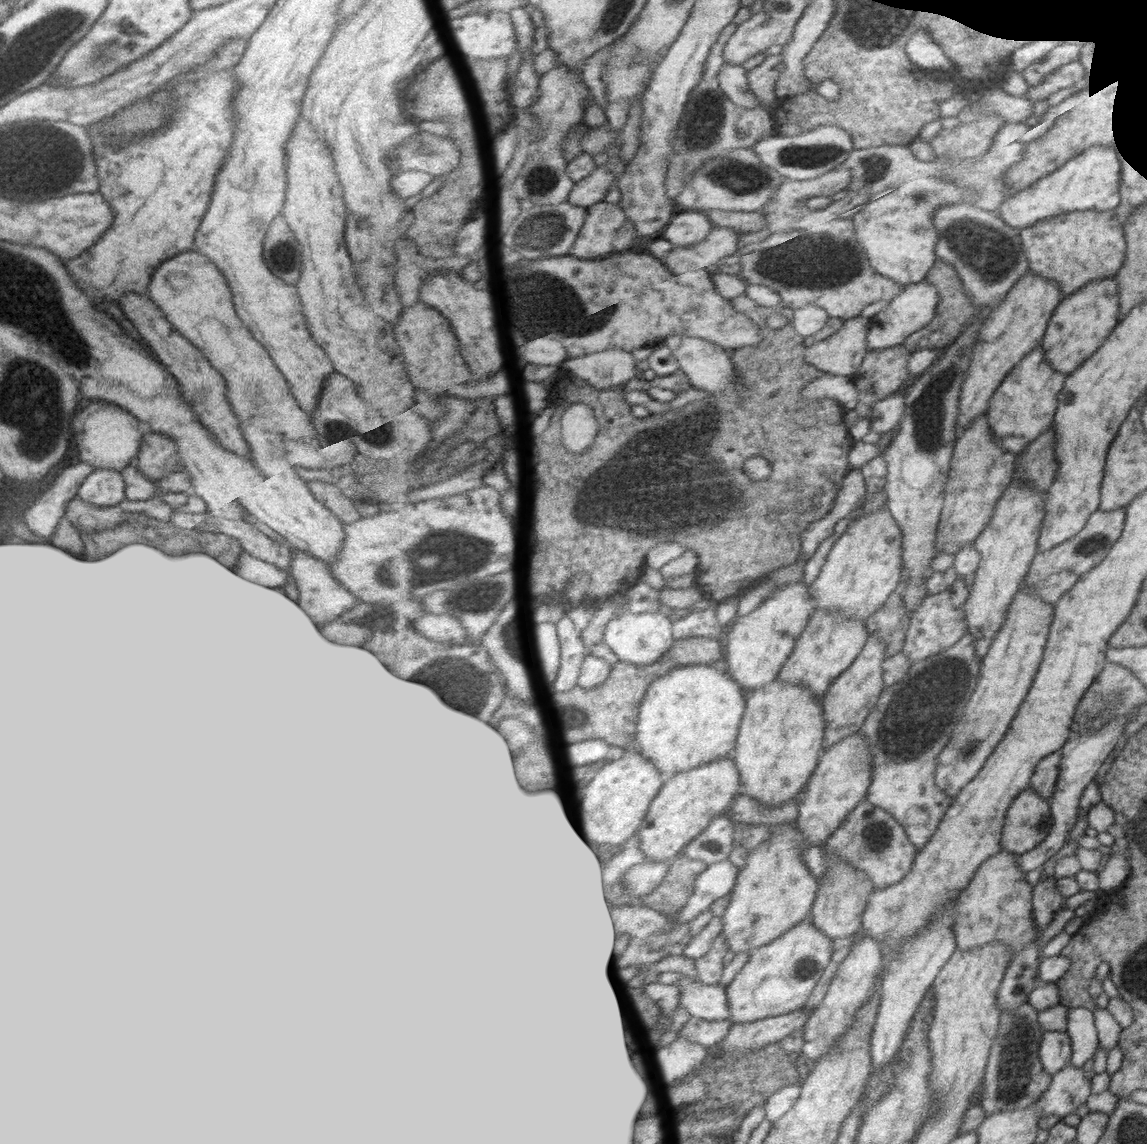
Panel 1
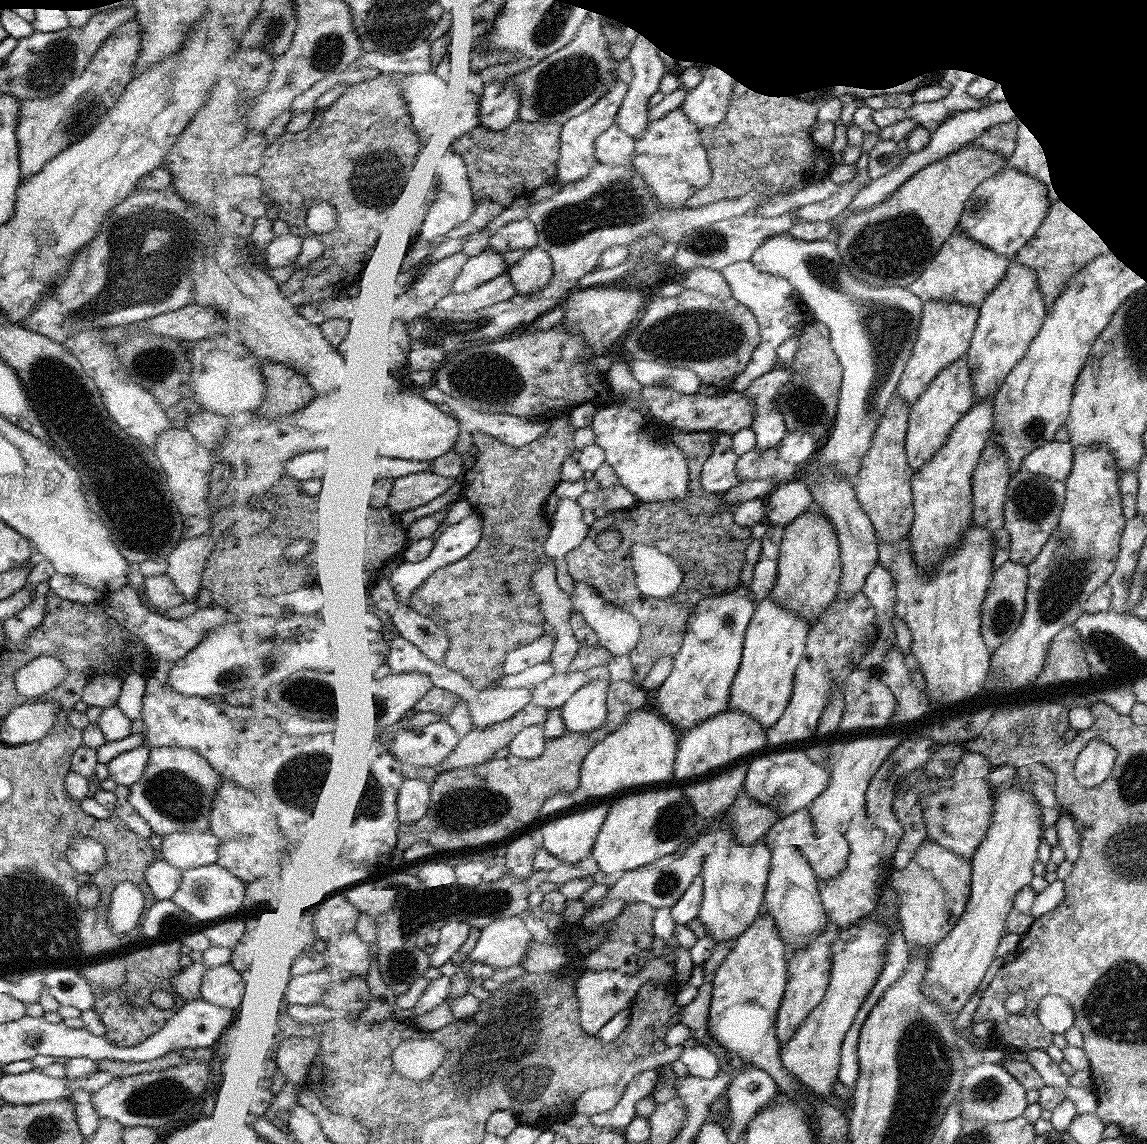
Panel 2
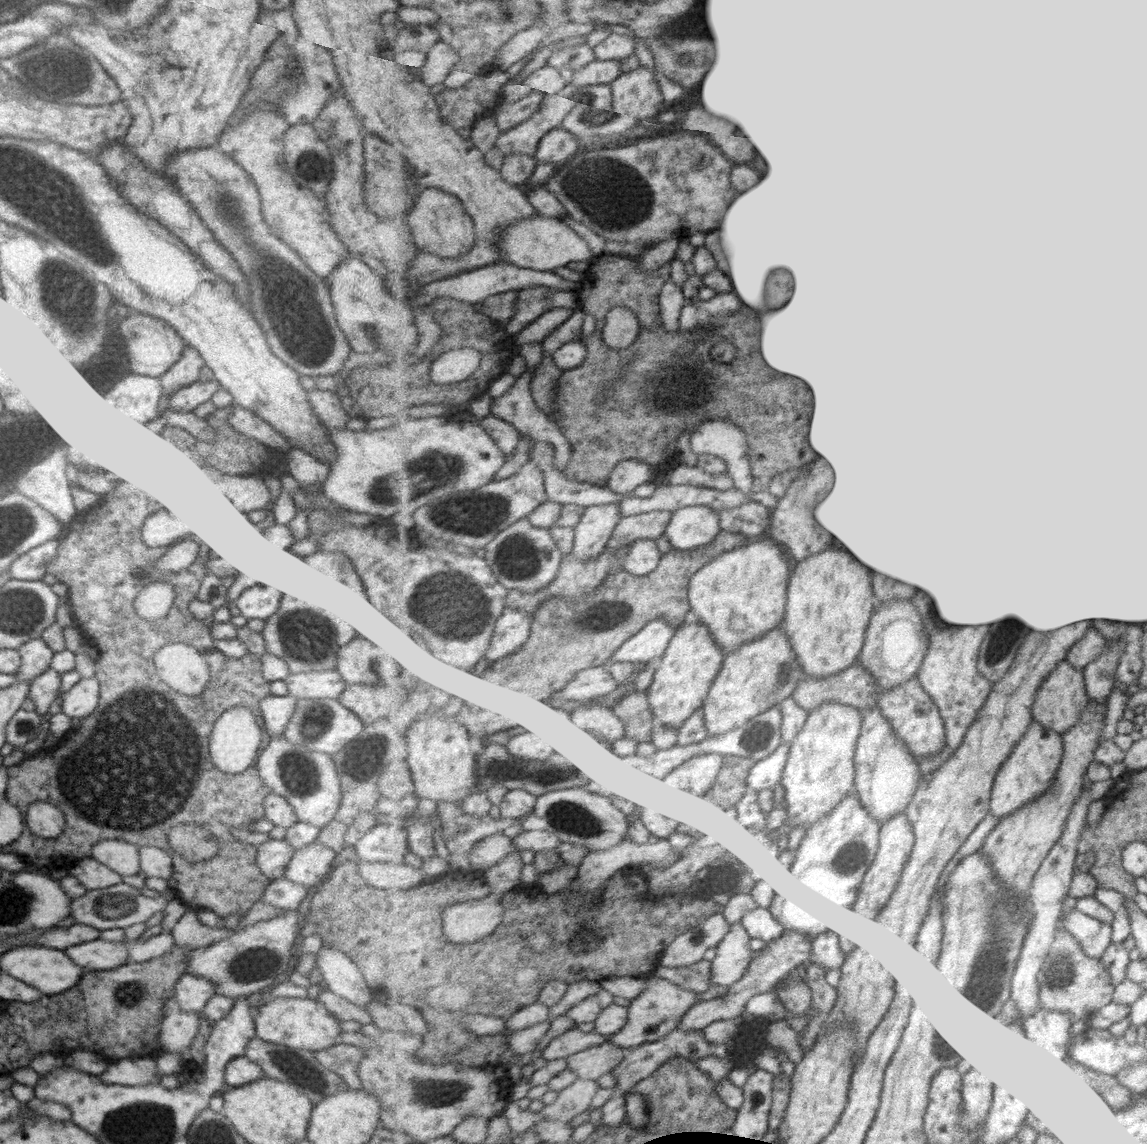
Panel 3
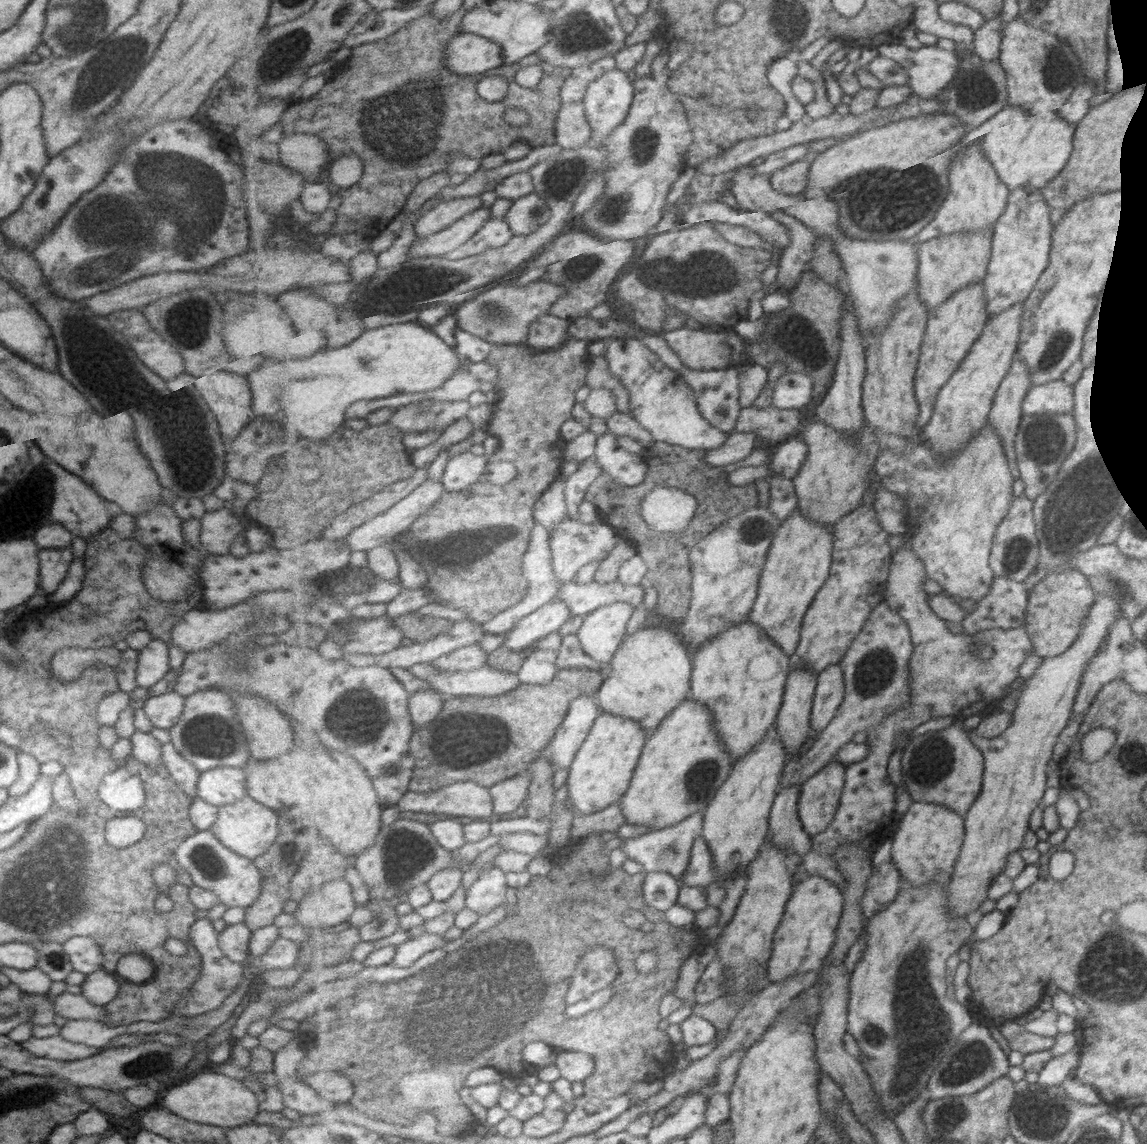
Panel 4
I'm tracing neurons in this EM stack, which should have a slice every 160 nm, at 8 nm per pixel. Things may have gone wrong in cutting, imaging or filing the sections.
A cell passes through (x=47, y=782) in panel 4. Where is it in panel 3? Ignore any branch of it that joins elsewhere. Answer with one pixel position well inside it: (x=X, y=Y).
(x=77, y=703)

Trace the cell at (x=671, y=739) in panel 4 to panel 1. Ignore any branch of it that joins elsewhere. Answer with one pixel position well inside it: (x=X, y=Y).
(x=691, y=800)

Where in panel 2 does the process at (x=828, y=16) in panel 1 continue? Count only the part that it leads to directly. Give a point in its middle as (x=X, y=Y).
(x=707, y=105)

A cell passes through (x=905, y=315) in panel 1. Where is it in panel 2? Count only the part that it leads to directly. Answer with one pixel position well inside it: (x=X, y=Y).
(x=771, y=428)

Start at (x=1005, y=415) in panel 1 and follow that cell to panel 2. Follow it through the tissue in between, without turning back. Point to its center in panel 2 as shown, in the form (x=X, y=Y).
(x=931, y=421)

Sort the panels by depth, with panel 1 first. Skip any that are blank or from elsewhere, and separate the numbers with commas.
1, 3, 2, 4

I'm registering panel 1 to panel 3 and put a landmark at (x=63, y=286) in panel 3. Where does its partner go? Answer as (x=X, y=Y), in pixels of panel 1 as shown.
(x=27, y=379)

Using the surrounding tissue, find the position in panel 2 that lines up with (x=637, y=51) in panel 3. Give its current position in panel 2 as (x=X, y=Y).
(x=535, y=242)

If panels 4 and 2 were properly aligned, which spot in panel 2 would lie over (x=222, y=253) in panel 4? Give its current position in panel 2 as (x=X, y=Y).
(x=193, y=300)

